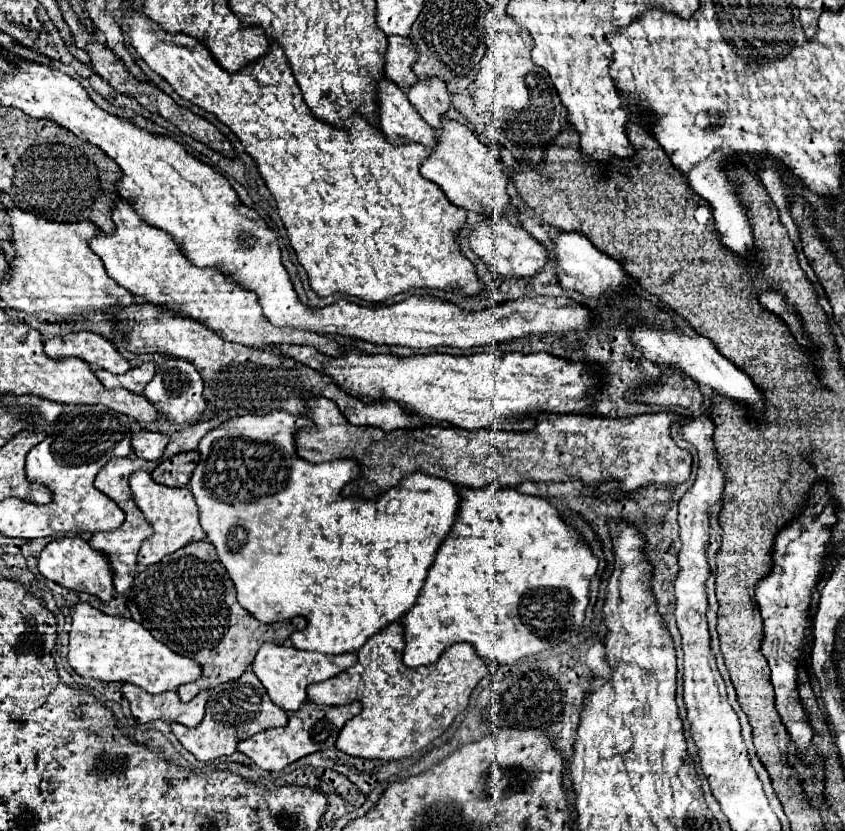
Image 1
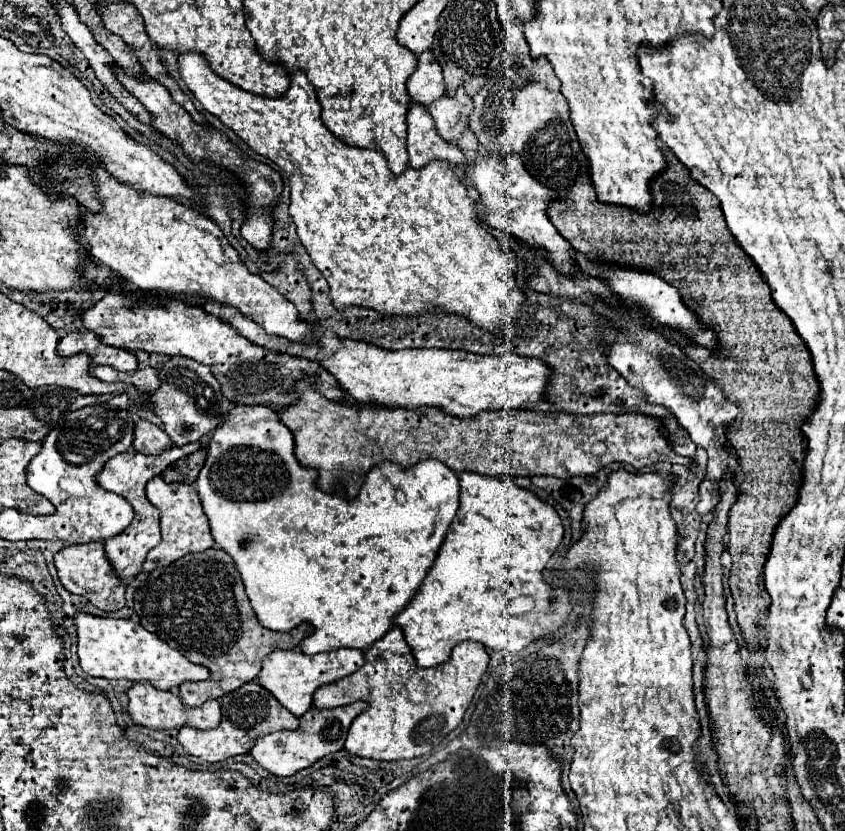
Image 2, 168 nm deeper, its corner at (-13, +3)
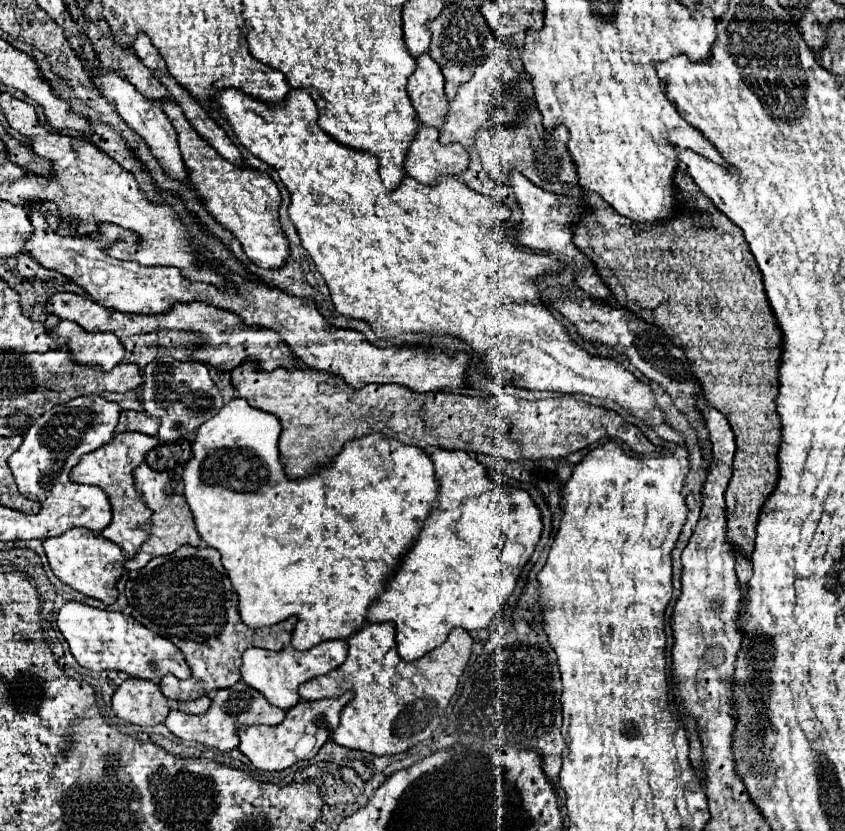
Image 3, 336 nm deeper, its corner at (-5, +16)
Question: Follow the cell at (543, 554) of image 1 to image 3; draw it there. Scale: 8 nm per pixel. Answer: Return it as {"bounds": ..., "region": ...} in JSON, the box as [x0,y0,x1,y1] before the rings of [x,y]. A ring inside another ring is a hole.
{"bounds":[366,448,542,662],"region":[[[432,448],[430,458],[440,482],[440,508],[436,506],[436,512],[430,512],[416,544],[404,556],[400,572],[394,574],[388,590],[372,604],[366,616],[368,622],[396,624],[398,654],[406,662],[418,660],[438,648],[454,628],[464,628],[468,632],[488,628],[512,596],[518,576],[542,534],[542,514],[526,490],[514,486],[500,488],[488,478],[486,468],[462,450]]]}

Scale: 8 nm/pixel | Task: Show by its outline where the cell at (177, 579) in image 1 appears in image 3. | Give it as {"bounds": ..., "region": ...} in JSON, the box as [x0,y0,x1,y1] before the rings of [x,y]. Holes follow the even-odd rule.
{"bounds":[126,546,298,700],"region":[[[182,546],[168,556],[150,560],[134,580],[128,580],[126,598],[132,608],[132,616],[150,628],[152,632],[172,640],[184,654],[192,678],[198,680],[204,690],[180,690],[178,682],[160,682],[160,690],[170,700],[194,700],[198,694],[220,690],[240,680],[240,664],[246,648],[260,646],[268,650],[282,650],[290,642],[292,628],[298,622],[296,616],[274,624],[274,642],[268,642],[266,632],[270,628],[248,628],[238,614],[238,596],[228,580],[228,574],[220,562],[220,554],[214,548]]]}

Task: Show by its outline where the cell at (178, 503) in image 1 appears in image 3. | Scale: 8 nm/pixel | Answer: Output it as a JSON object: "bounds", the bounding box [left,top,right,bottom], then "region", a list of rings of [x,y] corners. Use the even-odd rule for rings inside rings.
{"bounds":[124,464,202,570],"region":[[[140,464],[134,472],[136,478],[136,488],[142,492],[142,498],[146,502],[148,508],[152,508],[152,534],[150,538],[142,544],[142,548],[138,550],[138,554],[134,556],[134,560],[128,560],[124,566],[128,570],[140,570],[144,568],[152,558],[156,556],[164,556],[164,554],[172,554],[174,550],[178,550],[182,544],[194,544],[200,546],[202,538],[196,532],[196,524],[192,518],[192,512],[186,504],[184,498],[184,486],[182,486],[182,478],[176,472],[156,472],[152,468],[148,468],[148,464]]]}

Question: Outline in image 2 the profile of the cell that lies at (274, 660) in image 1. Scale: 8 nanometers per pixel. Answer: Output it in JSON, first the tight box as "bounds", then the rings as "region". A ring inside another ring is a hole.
{"bounds":[258,649,364,717],"region":[[[338,649],[338,651],[328,651],[328,653],[318,653],[318,655],[304,655],[302,651],[272,651],[262,659],[262,669],[258,673],[258,683],[272,693],[280,705],[284,705],[292,715],[302,717],[310,705],[312,705],[312,695],[318,687],[334,683],[338,679],[344,679],[358,671],[364,665],[364,653],[358,649]]]}

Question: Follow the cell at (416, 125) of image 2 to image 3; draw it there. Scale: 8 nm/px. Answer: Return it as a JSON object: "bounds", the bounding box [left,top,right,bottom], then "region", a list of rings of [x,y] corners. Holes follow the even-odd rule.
{"bounds":[404,124,468,184],"region":[[[420,124],[416,138],[410,144],[404,170],[412,178],[432,184],[438,174],[460,174],[468,166],[468,154],[460,144],[442,144],[438,130]]]}

